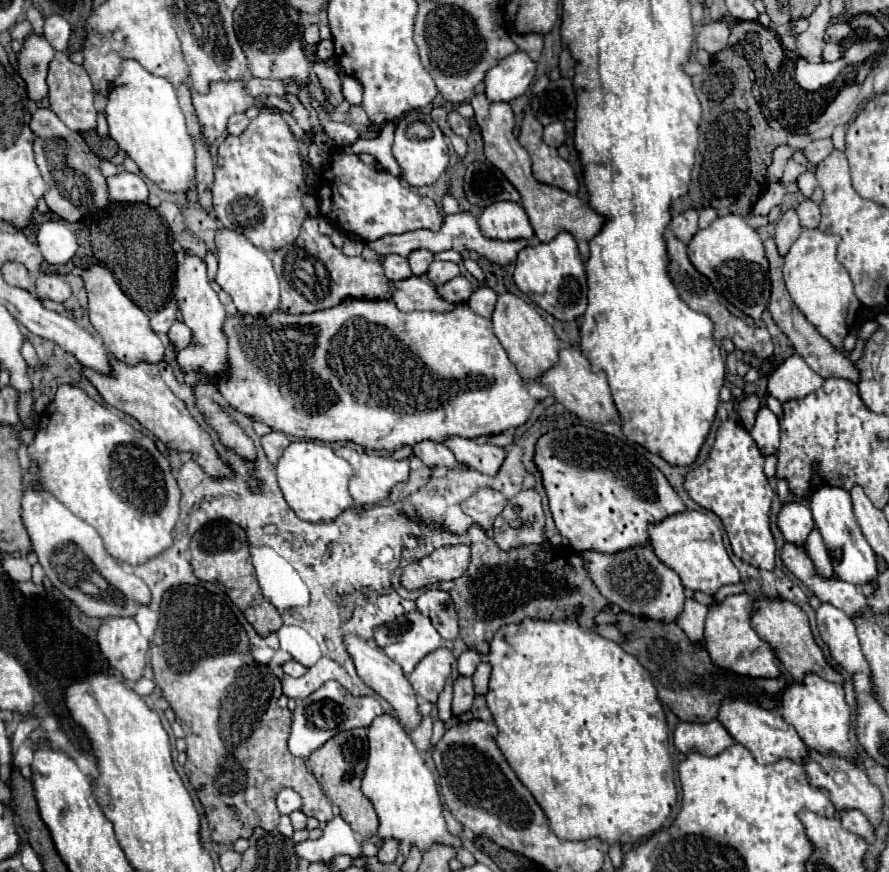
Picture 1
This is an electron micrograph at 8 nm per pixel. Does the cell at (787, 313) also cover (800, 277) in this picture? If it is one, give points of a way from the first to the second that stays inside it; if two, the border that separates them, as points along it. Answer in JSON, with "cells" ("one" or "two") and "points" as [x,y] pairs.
{"cells":"two","points":[[783,256],[783,278],[792,301],[806,316],[806,319],[814,325],[816,331],[824,339],[827,339],[834,349],[842,351]]}

